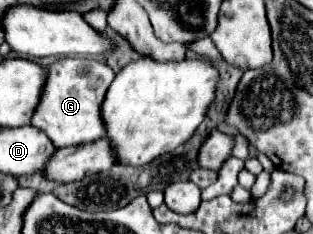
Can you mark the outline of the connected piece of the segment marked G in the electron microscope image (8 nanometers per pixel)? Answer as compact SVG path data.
M62 58L48 68L48 80L42 100L32 116L32 126L44 130L56 148L76 146L104 138L102 102L104 94L114 80L114 72L108 64L90 58Z

